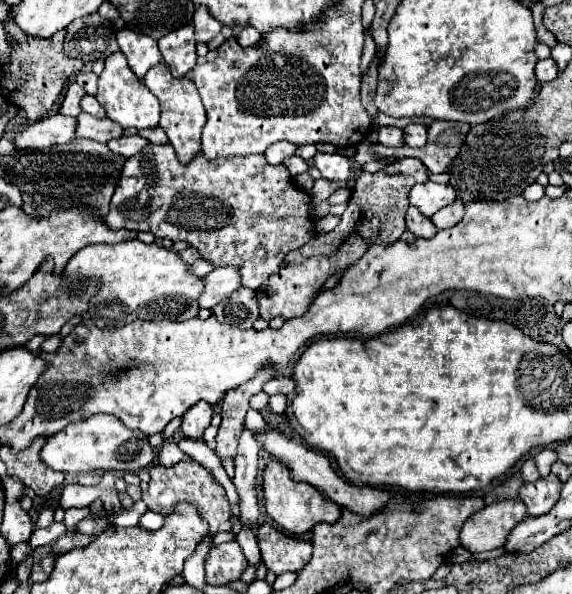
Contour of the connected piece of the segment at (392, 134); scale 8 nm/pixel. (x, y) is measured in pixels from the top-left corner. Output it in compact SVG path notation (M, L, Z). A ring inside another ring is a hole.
M380 126L378 140L384 146L404 146L404 134L400 128L394 128L394 126Z

